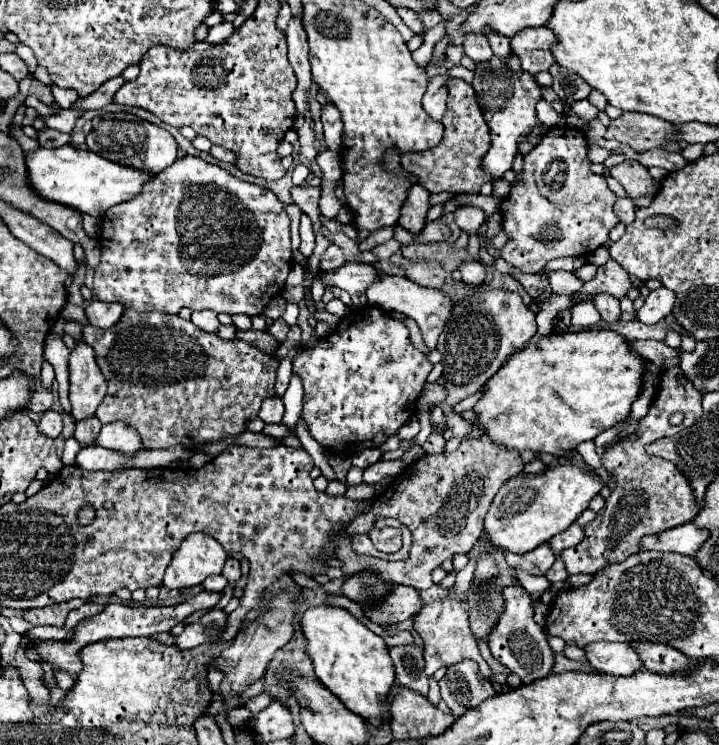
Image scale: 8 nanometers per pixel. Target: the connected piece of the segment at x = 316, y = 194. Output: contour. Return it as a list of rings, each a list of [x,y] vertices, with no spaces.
[[[308,185],[306,187],[294,187],[292,189],[292,199],[294,199],[294,203],[300,205],[300,209],[304,213],[308,213],[308,217],[312,219],[314,229],[318,229],[330,241],[332,239],[332,233],[324,225],[320,209],[316,209],[318,207],[318,201],[320,201],[320,193],[322,193],[322,187],[308,187]]]

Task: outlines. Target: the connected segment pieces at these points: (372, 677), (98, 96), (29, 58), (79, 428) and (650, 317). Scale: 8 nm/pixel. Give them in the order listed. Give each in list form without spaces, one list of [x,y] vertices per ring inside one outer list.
[[[310,607],[302,615],[300,627],[306,637],[306,655],[312,659],[320,683],[326,685],[350,711],[378,723],[388,711],[384,709],[384,703],[390,685],[394,683],[394,665],[384,639],[342,607]]]
[[[122,75],[112,78],[110,81],[106,81],[98,91],[94,91],[92,95],[80,97],[72,107],[78,109],[80,113],[102,109],[104,106],[113,102],[114,95],[122,87],[122,83],[124,83]]]
[[[16,43],[16,53],[20,55],[20,59],[22,61],[26,61],[28,65],[30,65],[30,73],[34,73],[34,69],[36,69],[36,61],[34,61],[34,55],[32,55],[32,49],[28,47],[28,45],[22,45],[22,43]]]
[[[94,415],[92,417],[86,417],[82,421],[76,421],[76,431],[74,431],[74,439],[82,445],[82,447],[88,447],[88,445],[94,445],[94,437],[96,433],[100,431],[100,419],[96,419]]]
[[[666,287],[650,291],[650,295],[646,297],[644,307],[638,309],[636,319],[642,321],[642,323],[658,323],[672,311],[674,301],[676,301],[676,293],[672,293]]]

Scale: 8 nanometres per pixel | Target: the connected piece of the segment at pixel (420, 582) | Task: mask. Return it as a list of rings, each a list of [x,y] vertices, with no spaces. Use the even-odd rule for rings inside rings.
[[[486,437],[462,441],[450,455],[420,457],[416,463],[408,465],[382,495],[374,499],[372,511],[362,513],[348,527],[348,533],[366,533],[372,529],[376,517],[400,519],[412,531],[410,559],[402,563],[388,563],[374,557],[356,555],[348,545],[346,533],[344,541],[340,541],[336,547],[336,557],[344,561],[344,575],[370,569],[376,571],[382,581],[396,581],[398,585],[410,585],[418,591],[432,587],[430,573],[440,567],[444,559],[452,559],[456,553],[468,553],[472,549],[472,545],[482,537],[488,503],[494,499],[502,483],[520,475],[522,471],[524,461],[520,459],[520,453],[500,449]]]

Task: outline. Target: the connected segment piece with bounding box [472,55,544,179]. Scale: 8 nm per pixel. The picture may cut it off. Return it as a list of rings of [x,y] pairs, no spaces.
[[[516,55],[508,59],[508,65],[504,65],[504,61],[500,61],[498,57],[494,57],[492,61],[484,65],[478,63],[474,71],[472,87],[476,91],[476,101],[484,113],[484,119],[490,127],[490,137],[492,137],[490,149],[482,157],[482,171],[492,179],[500,179],[504,171],[512,169],[512,161],[514,161],[514,155],[518,153],[518,145],[534,129],[544,127],[540,119],[536,117],[536,109],[534,109],[536,103],[540,101],[540,89],[534,77],[520,67],[520,61],[516,59]]]

